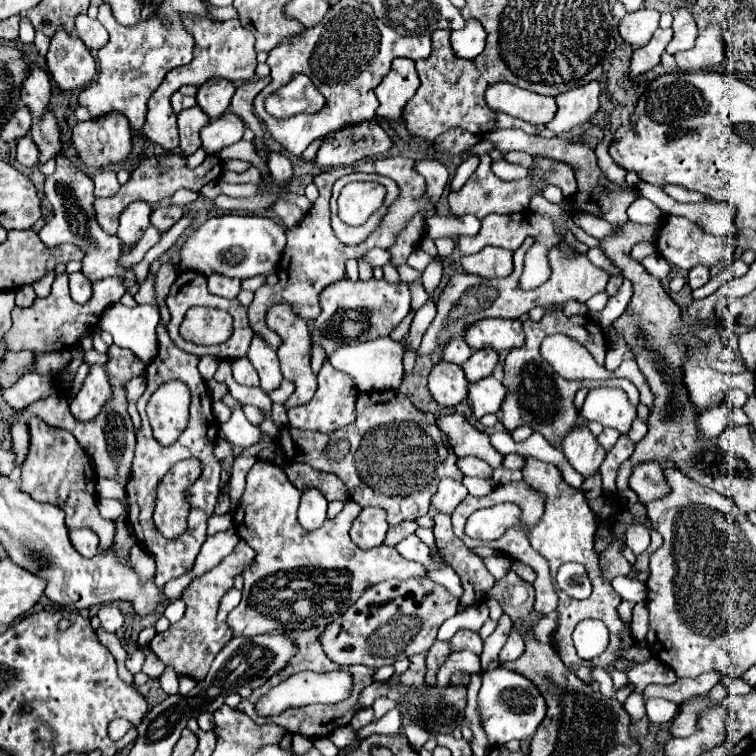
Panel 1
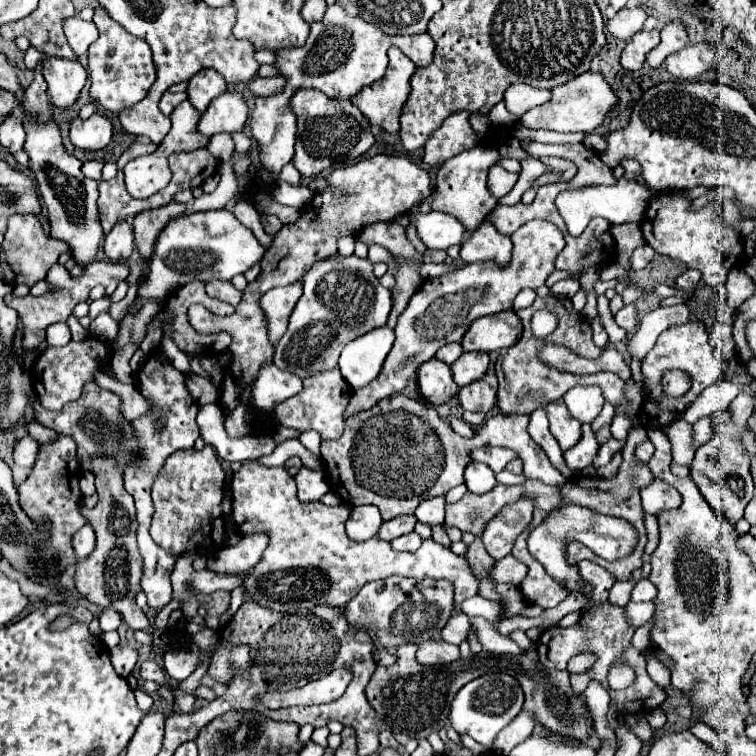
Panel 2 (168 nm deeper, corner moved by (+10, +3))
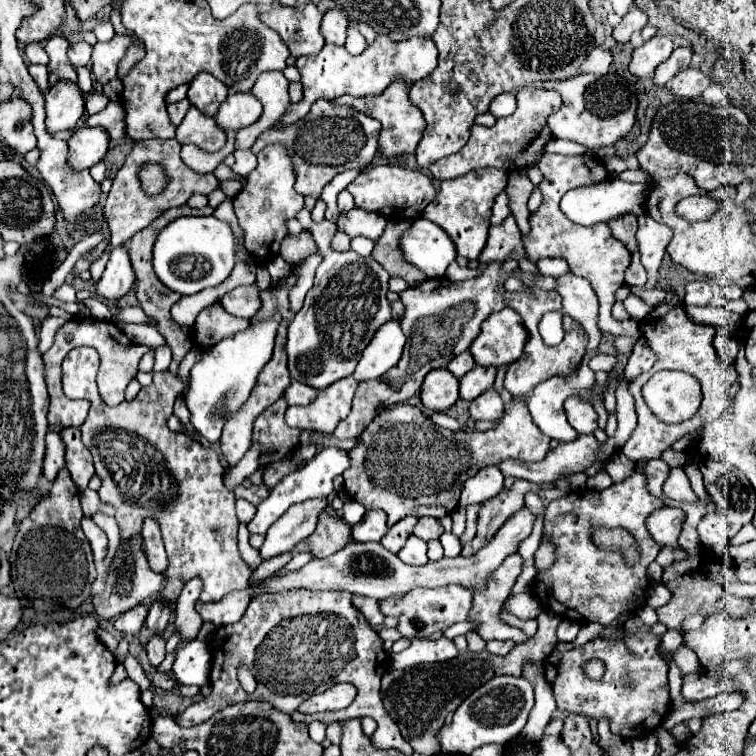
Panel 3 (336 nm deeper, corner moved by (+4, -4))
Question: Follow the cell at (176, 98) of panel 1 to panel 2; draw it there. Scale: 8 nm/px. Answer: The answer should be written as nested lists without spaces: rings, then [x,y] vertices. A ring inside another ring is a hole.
[[[166,91],[162,95],[162,99],[160,99],[160,111],[164,115],[170,115],[174,111],[174,107],[180,105],[184,99],[186,99],[186,93],[170,93],[170,91]]]

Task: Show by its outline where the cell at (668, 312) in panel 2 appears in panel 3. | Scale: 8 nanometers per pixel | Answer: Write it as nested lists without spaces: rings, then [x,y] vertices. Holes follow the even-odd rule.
[[[638,340],[634,346],[634,352],[628,358],[628,364],[624,368],[624,376],[628,380],[634,380],[638,374],[648,372],[654,366],[654,362],[656,362],[656,354],[650,352],[650,348],[642,340]]]

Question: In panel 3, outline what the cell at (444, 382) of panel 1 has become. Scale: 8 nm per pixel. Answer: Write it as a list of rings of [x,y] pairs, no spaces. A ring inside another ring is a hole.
[[[446,368],[432,370],[420,388],[422,404],[432,412],[446,412],[458,400],[458,378]]]

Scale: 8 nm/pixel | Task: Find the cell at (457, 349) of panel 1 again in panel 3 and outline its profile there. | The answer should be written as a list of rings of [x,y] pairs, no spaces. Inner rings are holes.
[[[466,350],[466,352],[462,352],[460,356],[456,356],[450,364],[448,364],[448,370],[456,376],[456,378],[462,378],[468,370],[472,370],[474,368],[474,358],[472,358],[472,354]]]

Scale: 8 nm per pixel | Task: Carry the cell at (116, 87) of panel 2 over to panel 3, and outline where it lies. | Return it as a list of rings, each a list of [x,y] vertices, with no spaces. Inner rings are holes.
[[[114,36],[110,42],[98,42],[92,50],[92,72],[100,84],[116,78],[118,62],[124,58],[130,46],[128,36]]]

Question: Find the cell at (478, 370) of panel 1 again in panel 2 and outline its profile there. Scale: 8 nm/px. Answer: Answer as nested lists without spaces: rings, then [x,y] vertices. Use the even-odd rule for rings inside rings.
[[[468,351],[462,357],[458,357],[458,361],[454,361],[452,365],[454,381],[458,387],[470,385],[472,381],[482,379],[486,371],[488,371],[488,355],[480,351]]]

